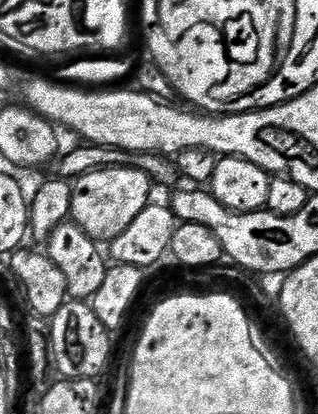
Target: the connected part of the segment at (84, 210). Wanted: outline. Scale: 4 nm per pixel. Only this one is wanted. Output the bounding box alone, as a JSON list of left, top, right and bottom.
[70,164,151,243]

